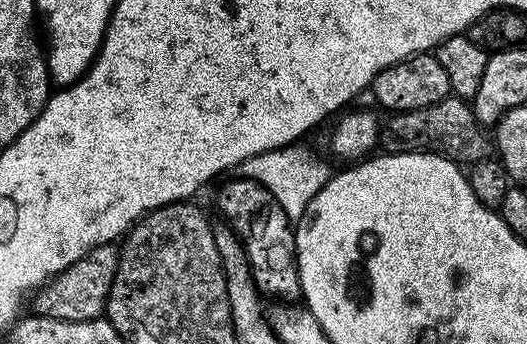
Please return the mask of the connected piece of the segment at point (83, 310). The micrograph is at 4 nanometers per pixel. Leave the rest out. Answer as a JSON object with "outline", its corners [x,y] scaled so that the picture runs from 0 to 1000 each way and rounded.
{"outline":[[[220,709],[190,712],[173,727],[157,753],[150,753],[135,776],[127,776],[118,794],[85,820],[68,852],[61,855],[61,907],[65,913],[112,927],[114,933],[182,933],[199,907],[199,884],[211,858],[211,823],[218,823],[218,799],[226,776],[230,738]]]}

